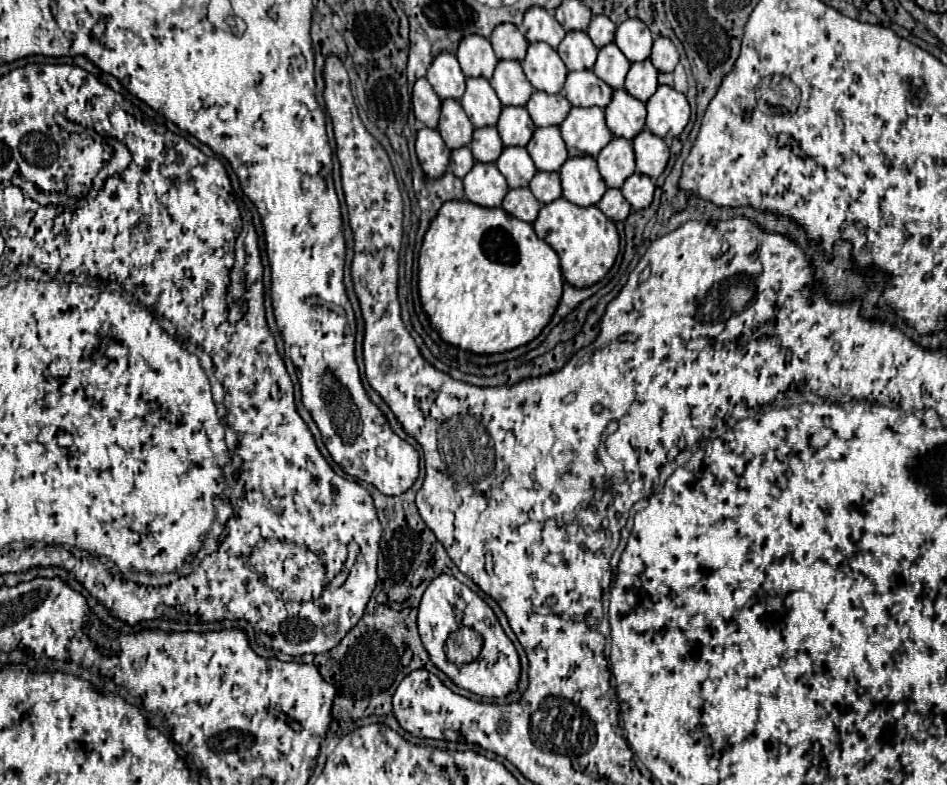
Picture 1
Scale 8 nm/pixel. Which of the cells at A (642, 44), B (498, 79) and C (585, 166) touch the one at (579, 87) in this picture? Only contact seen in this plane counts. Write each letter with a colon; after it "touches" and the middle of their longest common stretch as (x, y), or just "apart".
A: apart
B: apart
C: apart

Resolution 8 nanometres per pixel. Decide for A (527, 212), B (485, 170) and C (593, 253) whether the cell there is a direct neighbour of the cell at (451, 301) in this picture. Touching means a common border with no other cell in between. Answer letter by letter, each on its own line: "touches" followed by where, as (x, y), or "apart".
A: touches (515, 216)
B: touches (482, 206)
C: touches (551, 248)

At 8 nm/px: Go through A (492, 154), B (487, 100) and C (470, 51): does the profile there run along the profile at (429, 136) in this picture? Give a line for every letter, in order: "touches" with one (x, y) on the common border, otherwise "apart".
A: apart
B: apart
C: apart

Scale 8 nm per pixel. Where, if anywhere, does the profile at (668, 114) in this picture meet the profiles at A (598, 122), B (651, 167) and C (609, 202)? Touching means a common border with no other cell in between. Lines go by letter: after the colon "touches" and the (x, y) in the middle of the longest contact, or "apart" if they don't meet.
A: apart
B: touches (653, 133)
C: apart

